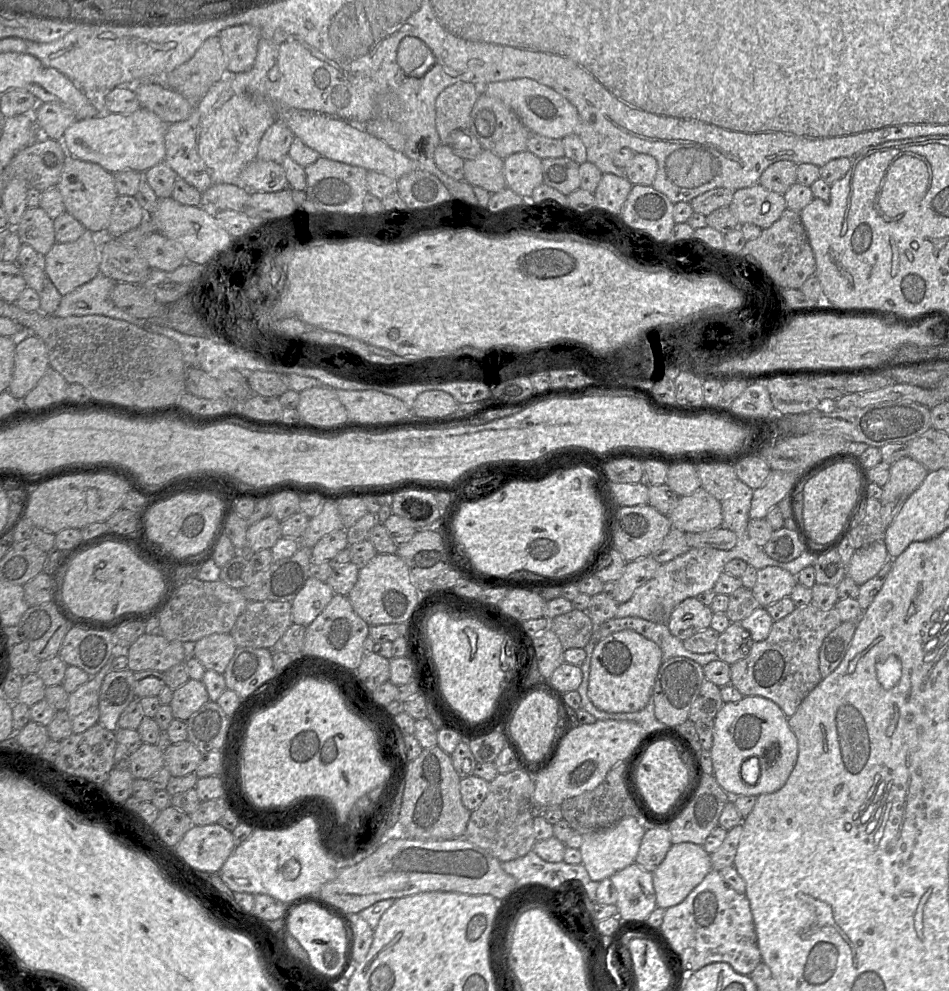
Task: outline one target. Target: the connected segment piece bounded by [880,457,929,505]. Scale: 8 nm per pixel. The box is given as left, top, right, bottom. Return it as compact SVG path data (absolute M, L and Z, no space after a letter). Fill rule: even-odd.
M903 457L890 465L889 479L882 487L882 504L901 496L910 496L924 481L929 471L911 457Z

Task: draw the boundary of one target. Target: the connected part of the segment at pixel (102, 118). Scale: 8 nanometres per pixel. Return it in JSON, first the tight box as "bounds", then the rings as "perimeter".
{"bounds":[63,108,167,174],"perimeter":[[[140,108],[131,114],[104,113],[76,120],[64,132],[63,144],[68,155],[100,165],[114,174],[124,170],[144,173],[164,161],[167,124],[154,113]]]}

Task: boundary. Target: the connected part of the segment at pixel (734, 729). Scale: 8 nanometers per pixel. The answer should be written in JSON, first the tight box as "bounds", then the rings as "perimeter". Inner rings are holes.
{"bounds":[710,696,798,796],"perimeter":[[[745,696],[738,702],[724,703],[714,718],[710,757],[713,776],[730,796],[756,796],[780,790],[787,782],[798,758],[798,741],[788,725],[788,717],[772,700]],[[757,757],[761,772],[753,786],[740,779],[740,768],[749,758]]]}

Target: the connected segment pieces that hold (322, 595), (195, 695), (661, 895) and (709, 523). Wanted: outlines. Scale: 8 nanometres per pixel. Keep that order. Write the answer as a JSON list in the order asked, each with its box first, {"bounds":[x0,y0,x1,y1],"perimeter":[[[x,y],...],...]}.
[{"bounds":[292,577,334,626],"perimeter":[[[309,577],[292,604],[292,623],[308,626],[329,604],[334,596],[332,588],[314,577]]]},{"bounds":[169,679,209,721],"perimeter":[[[189,679],[173,690],[169,703],[174,719],[186,721],[202,705],[209,701],[209,695],[202,680]]]},{"bounds":[652,842,711,909],"perimeter":[[[687,842],[672,844],[662,863],[652,872],[657,907],[668,909],[681,903],[711,870],[710,854],[703,845]]]},{"bounds":[668,487,723,533],"perimeter":[[[700,487],[682,496],[668,515],[673,528],[699,533],[717,528],[723,523],[721,501]]]}]

